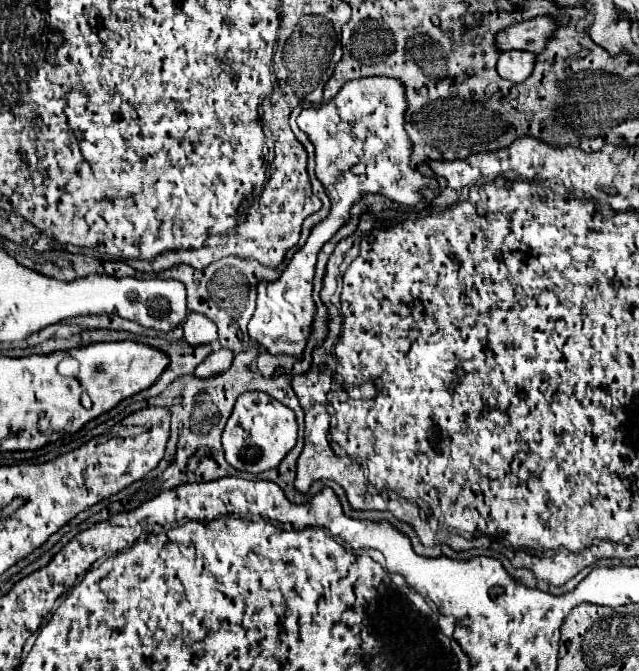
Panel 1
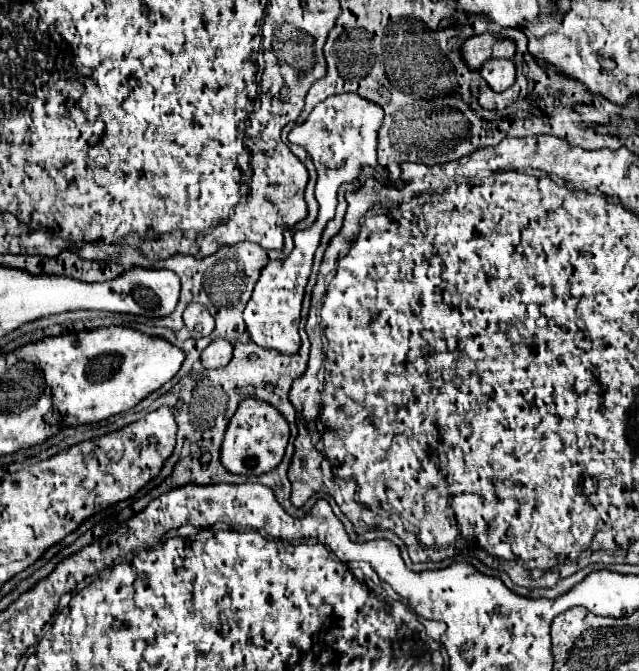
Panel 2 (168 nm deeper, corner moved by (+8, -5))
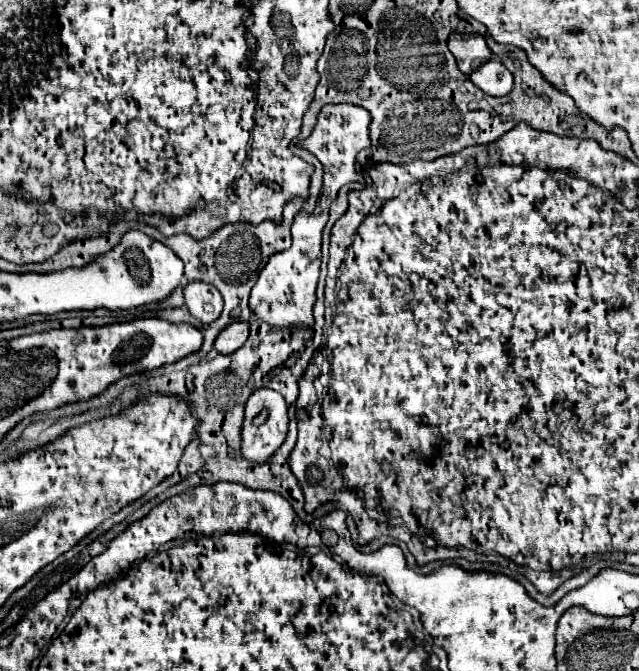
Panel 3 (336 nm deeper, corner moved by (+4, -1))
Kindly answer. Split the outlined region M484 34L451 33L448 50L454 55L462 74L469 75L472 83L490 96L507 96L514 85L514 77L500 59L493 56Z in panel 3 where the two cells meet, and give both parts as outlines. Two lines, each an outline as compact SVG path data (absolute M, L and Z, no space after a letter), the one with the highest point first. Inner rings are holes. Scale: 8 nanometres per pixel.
M482 32L451 33L448 36L448 50L454 55L456 65L462 74L472 75L472 71L494 57L484 38Z
M497 57L484 62L477 70L472 71L469 77L482 92L495 97L507 96L514 85L514 77L508 67Z

